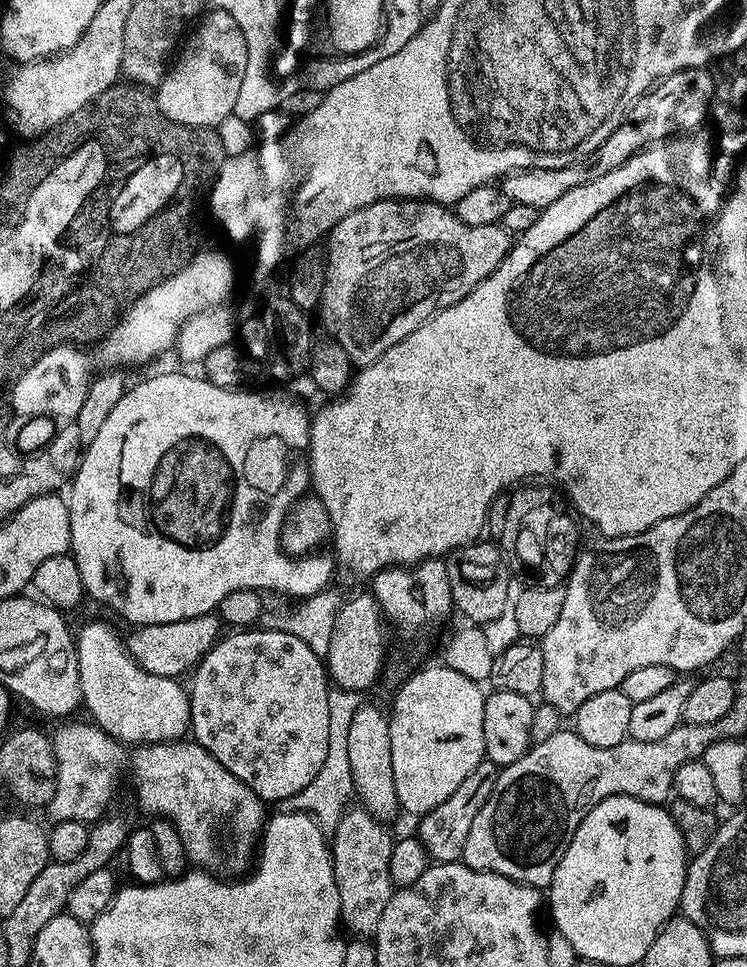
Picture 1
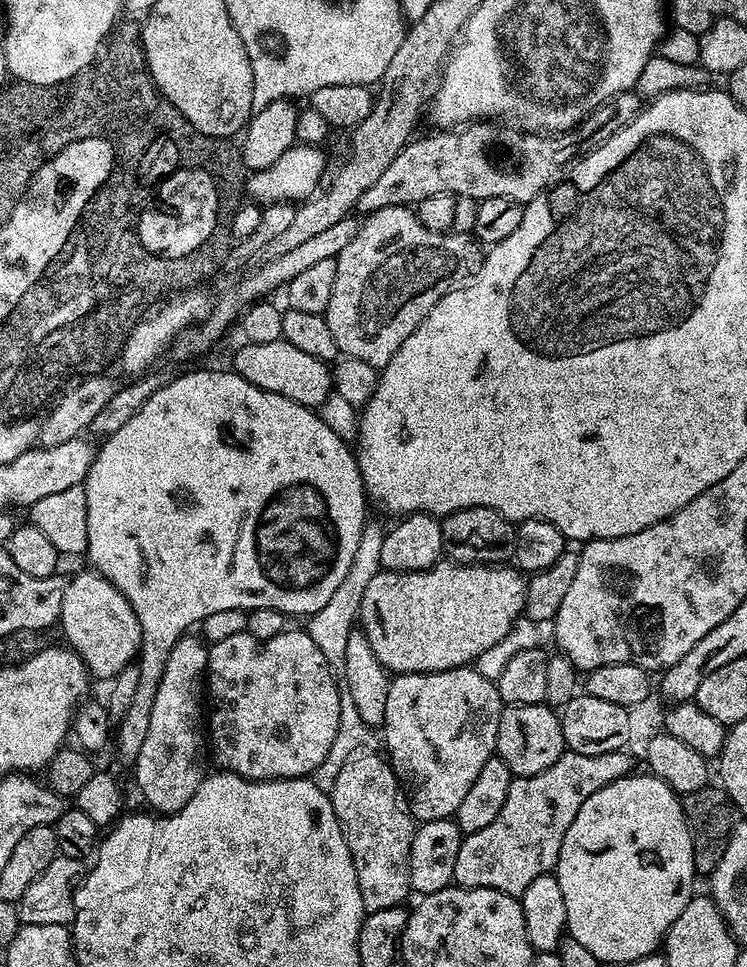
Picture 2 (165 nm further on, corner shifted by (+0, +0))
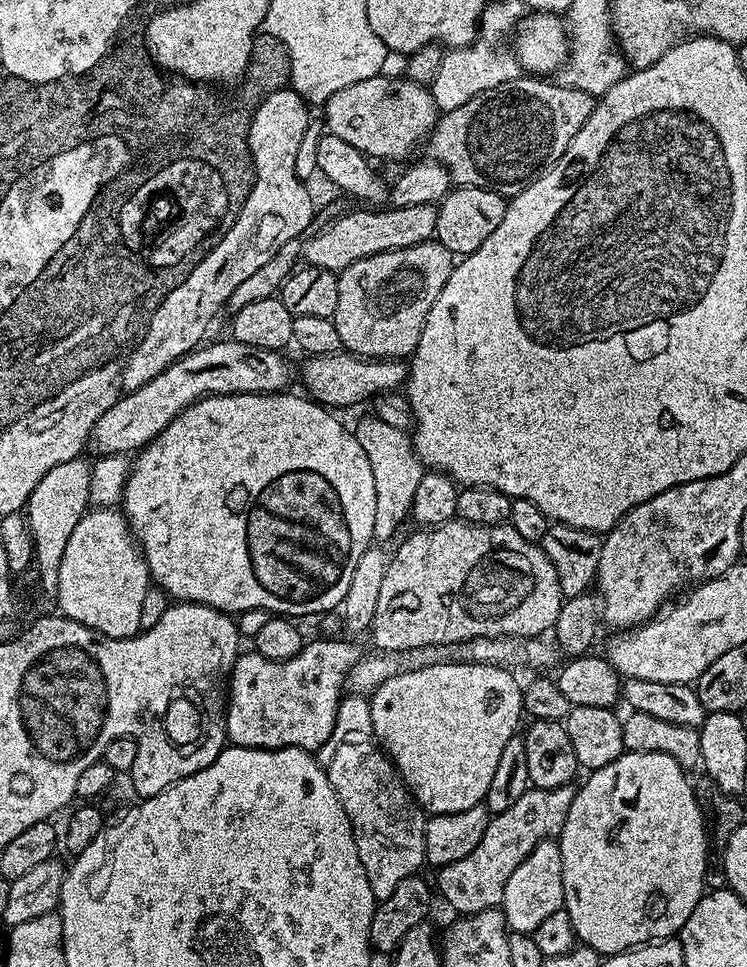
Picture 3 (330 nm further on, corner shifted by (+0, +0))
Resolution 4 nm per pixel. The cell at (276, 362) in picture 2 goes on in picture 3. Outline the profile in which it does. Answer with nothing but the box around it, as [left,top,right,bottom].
[303,350,408,410]

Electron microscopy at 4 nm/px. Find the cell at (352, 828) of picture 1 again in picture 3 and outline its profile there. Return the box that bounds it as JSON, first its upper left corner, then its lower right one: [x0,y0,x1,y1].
[326,740,425,902]

